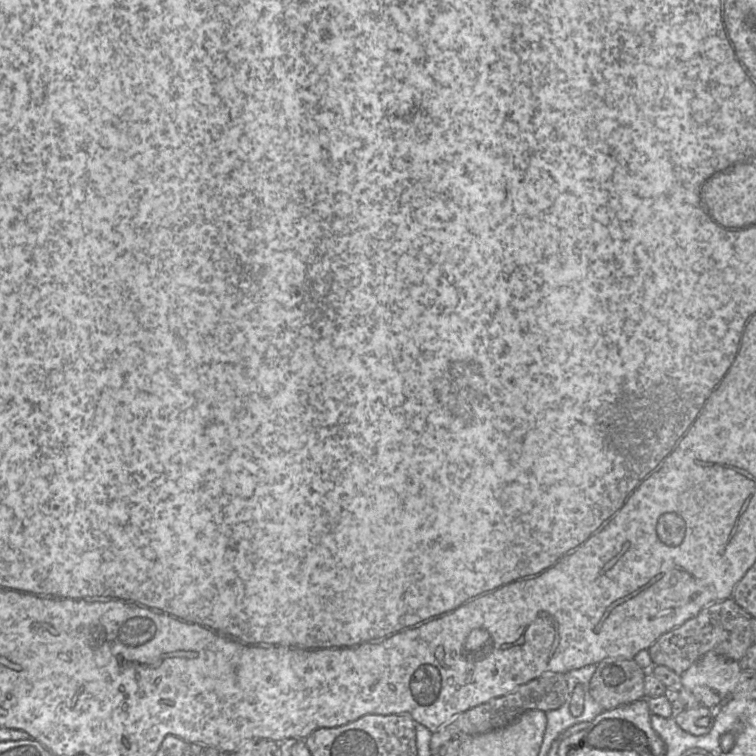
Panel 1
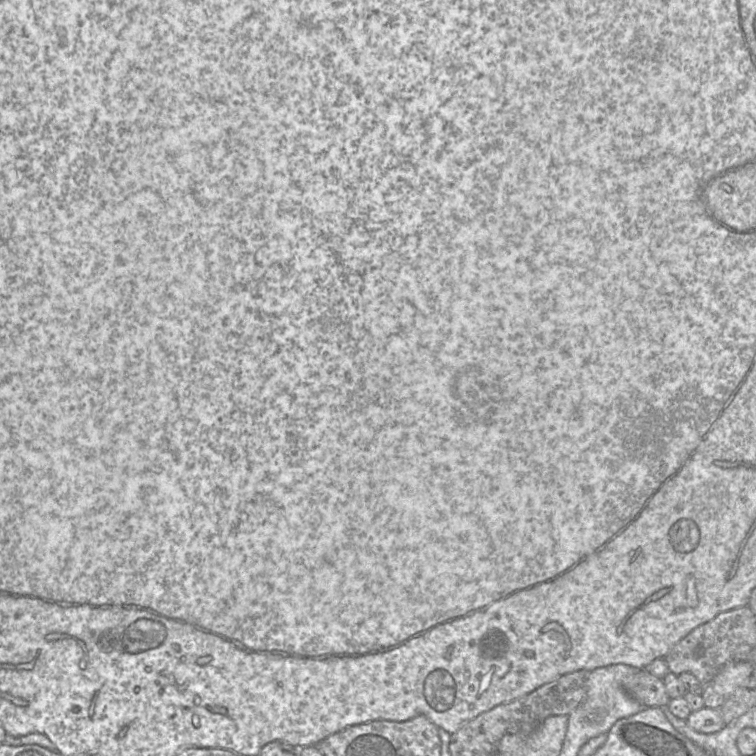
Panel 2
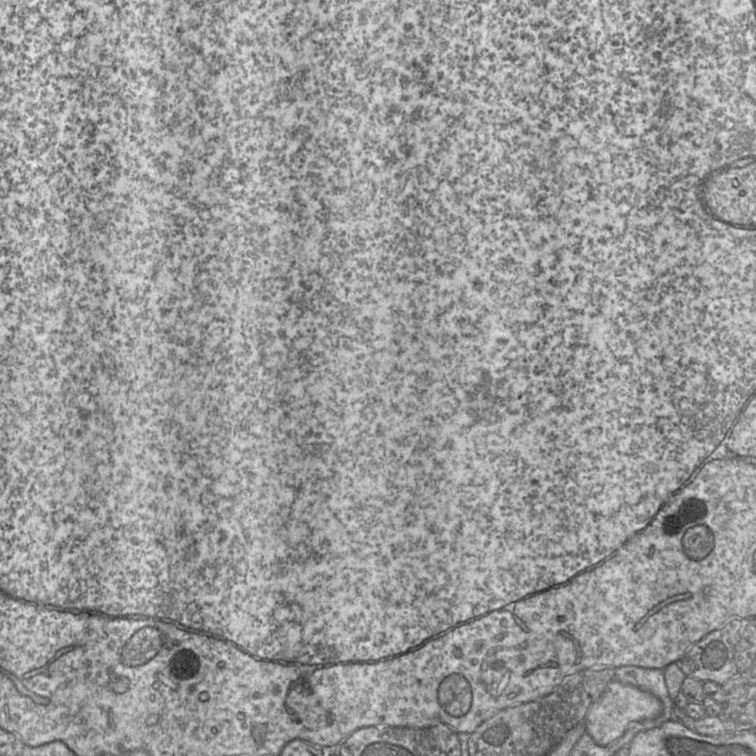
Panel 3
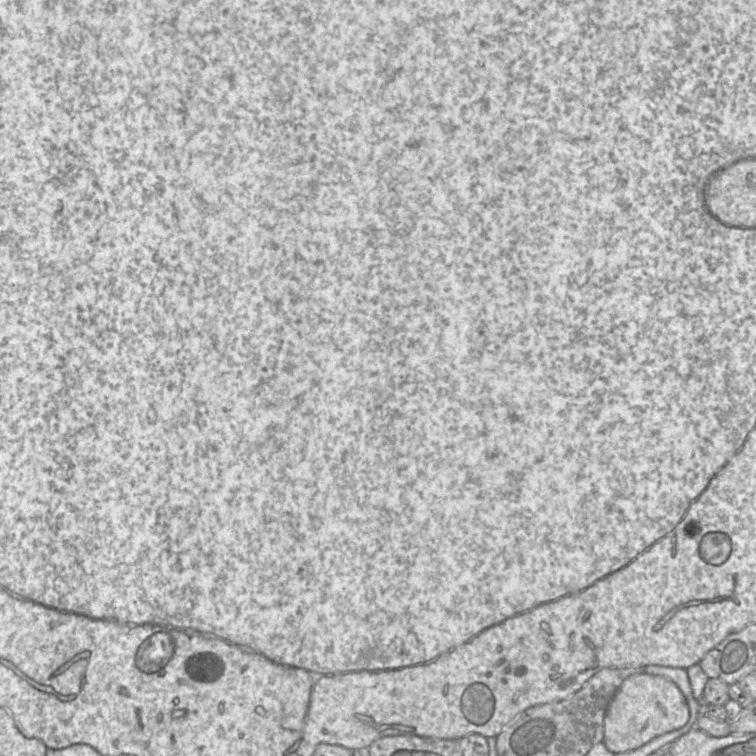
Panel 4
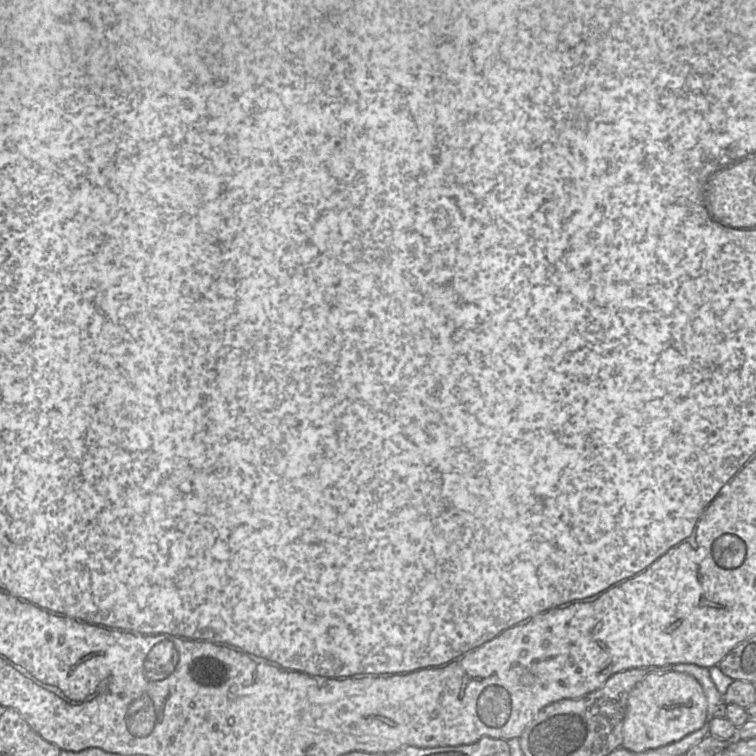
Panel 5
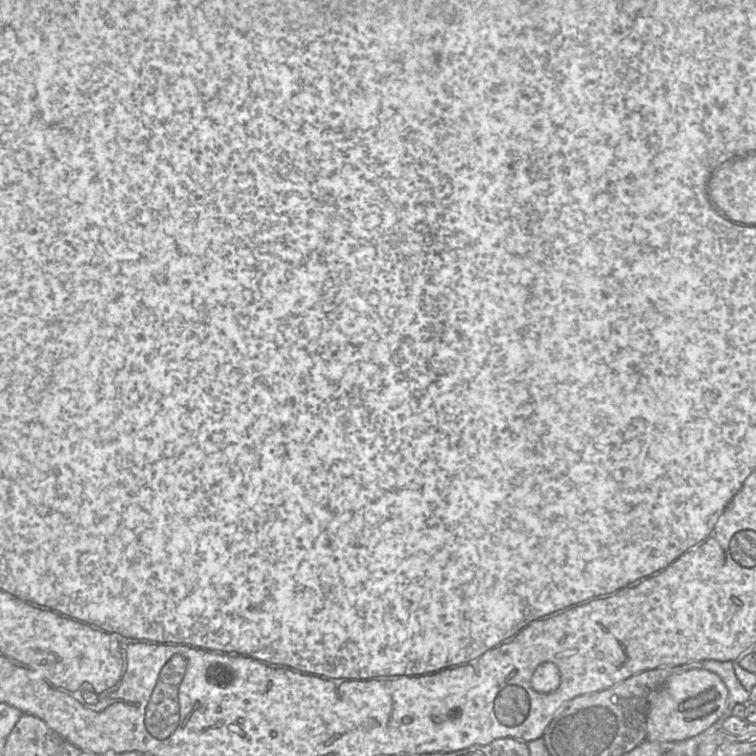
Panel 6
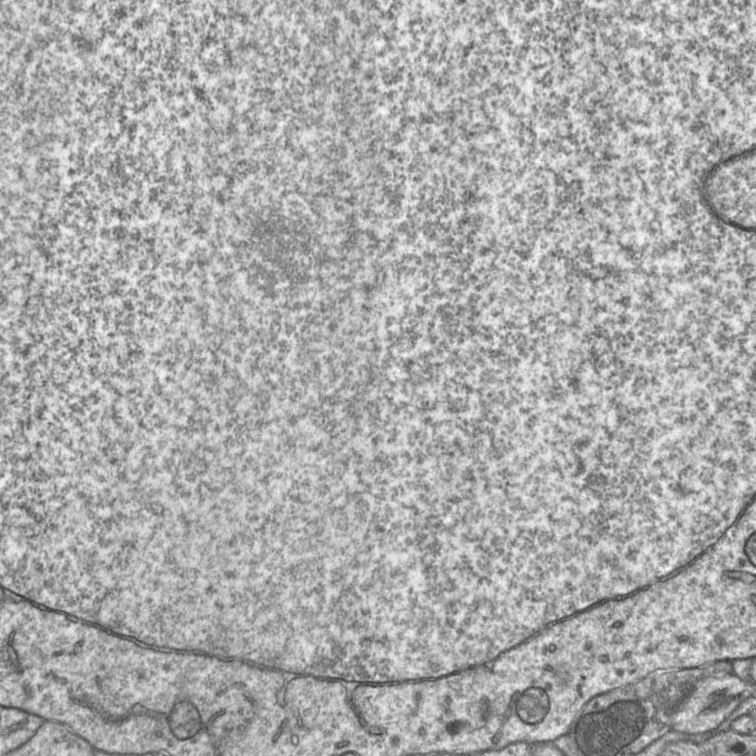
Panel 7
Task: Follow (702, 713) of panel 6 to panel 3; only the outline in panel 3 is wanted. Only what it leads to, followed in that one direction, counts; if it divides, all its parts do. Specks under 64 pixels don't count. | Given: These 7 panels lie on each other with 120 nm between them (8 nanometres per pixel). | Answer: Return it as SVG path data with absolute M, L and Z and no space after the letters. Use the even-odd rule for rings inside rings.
M618 680L608 683L603 694L591 704L584 718L586 732L601 746L621 738L633 722L655 717L662 712L662 702L653 694Z

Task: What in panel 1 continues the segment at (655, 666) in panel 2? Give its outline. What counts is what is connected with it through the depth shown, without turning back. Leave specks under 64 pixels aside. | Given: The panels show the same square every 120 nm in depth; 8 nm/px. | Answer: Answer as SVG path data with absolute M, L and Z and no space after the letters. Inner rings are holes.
M604 659L596 664L593 676L589 681L589 694L604 710L646 699L644 684L647 672L633 659Z

